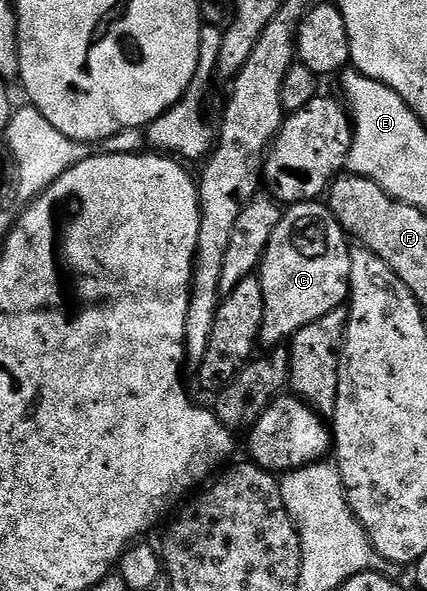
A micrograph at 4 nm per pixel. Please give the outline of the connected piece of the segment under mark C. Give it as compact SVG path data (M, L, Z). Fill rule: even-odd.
M327 203L291 205L278 222L258 269L264 299L259 343L268 350L283 345L302 326L341 307L348 298L351 257L349 237Z

